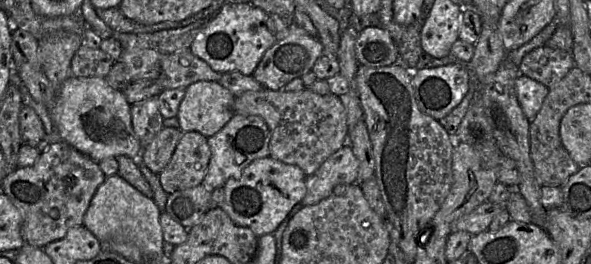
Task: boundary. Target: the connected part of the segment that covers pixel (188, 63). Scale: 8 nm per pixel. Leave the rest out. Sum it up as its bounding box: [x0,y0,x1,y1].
[160,48,223,89]

